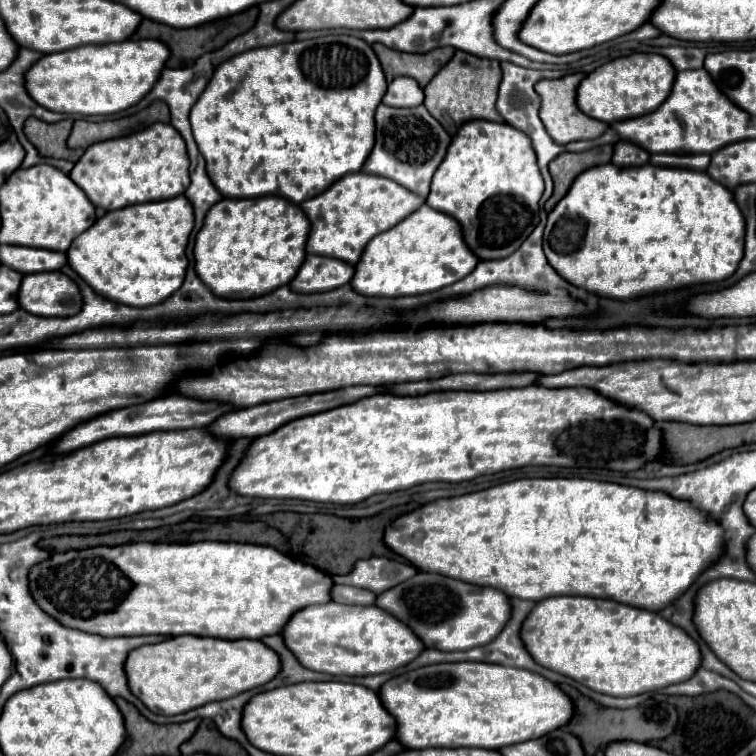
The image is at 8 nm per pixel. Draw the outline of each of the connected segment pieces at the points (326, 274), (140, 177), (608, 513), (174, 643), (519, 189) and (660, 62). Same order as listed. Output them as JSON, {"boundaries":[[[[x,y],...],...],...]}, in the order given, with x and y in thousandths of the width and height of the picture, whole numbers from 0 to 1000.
{"boundaries":[[[[406,337],[382,380],[393,388],[425,388],[462,374],[467,351],[422,337]]],[[[205,163],[181,176],[118,192],[91,234],[112,253],[126,274],[147,279],[242,258],[250,245],[250,208],[242,181],[226,165]]],[[[731,631],[684,634],[631,652],[578,660],[522,687],[509,700],[509,718],[554,755],[647,774],[684,792],[771,787],[874,808],[898,792],[919,771],[919,763],[951,737],[956,700],[940,694],[919,668],[893,663],[882,652],[856,652],[856,647],[803,636]]],[[[237,840],[205,853],[176,858],[165,874],[165,888],[173,911],[179,911],[179,919],[184,919],[202,943],[234,946],[351,906],[369,890],[369,866],[348,848],[335,845],[303,848]]],[[[620,160],[599,181],[591,205],[570,239],[565,271],[597,284],[612,303],[612,316],[623,335],[636,345],[665,343],[687,329],[697,311],[713,295],[713,263],[718,258],[718,234],[710,221],[702,184],[671,163]]],[[[837,70],[829,75],[816,75],[790,89],[784,97],[779,97],[769,107],[763,118],[763,139],[779,155],[800,160],[806,165],[813,160],[848,155],[866,147],[882,131],[882,126],[888,123],[893,99],[896,94],[885,83],[885,78],[869,70]]]]}

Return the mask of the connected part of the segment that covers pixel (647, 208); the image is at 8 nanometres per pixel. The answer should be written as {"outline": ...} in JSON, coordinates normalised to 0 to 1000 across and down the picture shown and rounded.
{"outline":[[[800,216],[771,226],[750,253],[750,261],[726,282],[718,332],[729,353],[755,377],[792,393],[843,396],[964,369],[983,343],[985,290],[970,255],[943,239],[933,226],[890,221],[816,221]]]}

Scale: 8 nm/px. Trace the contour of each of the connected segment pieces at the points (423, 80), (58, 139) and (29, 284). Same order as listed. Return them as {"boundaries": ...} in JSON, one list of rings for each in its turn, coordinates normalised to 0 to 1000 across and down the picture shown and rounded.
{"boundaries":[[[[496,57],[493,65],[504,81],[512,110],[517,110],[522,102],[544,102],[554,110],[554,115],[562,115],[602,70],[602,65],[597,65],[597,62],[570,65],[567,70],[560,70],[560,73],[528,70],[528,67],[512,65],[509,60],[501,60],[501,57]]],[[[38,155],[33,160],[33,181],[46,192],[52,205],[89,210],[89,181],[94,176],[94,168],[97,157],[86,157],[78,163],[57,163],[46,155]]],[[[81,358],[33,364],[22,398],[28,409],[54,419],[94,419],[110,401],[104,380]]]]}

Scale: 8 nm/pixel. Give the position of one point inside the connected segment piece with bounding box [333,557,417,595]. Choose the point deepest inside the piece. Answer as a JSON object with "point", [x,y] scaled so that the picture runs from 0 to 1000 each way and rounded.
{"point":[500,759]}

